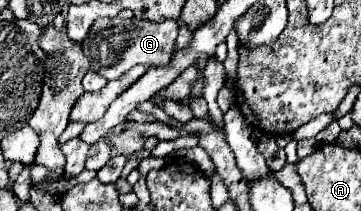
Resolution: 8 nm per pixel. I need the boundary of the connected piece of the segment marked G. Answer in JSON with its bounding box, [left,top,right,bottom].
[83,17,179,79]

